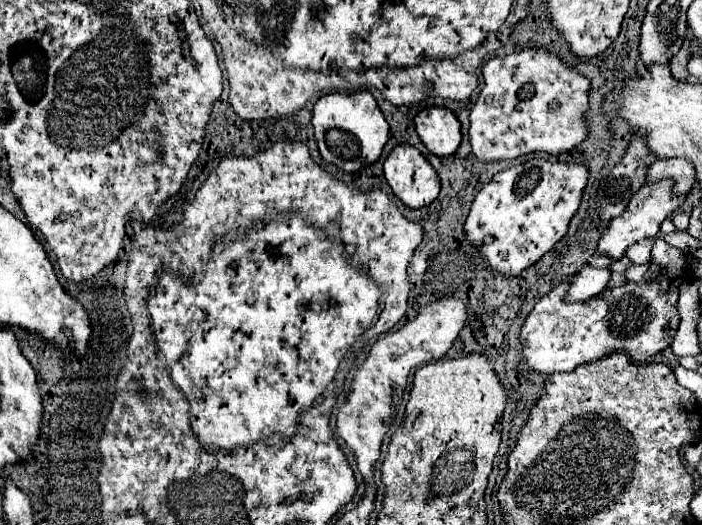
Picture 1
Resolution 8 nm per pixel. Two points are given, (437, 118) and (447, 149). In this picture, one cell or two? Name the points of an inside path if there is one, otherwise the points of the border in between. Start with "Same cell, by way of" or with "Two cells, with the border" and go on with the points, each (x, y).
Same cell, by way of (445, 134)

